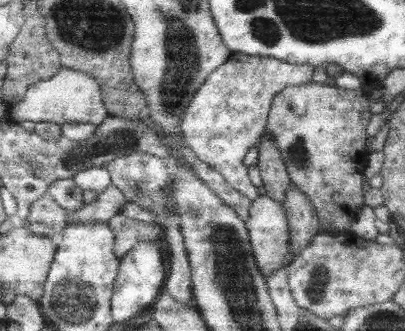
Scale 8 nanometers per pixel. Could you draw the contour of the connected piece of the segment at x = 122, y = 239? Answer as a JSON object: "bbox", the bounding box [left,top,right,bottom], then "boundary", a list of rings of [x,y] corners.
{"bbox":[107,214,162,257],"boundary":[[[117,214],[107,221],[115,234],[114,254],[125,257],[140,241],[152,241],[162,235],[159,226]]]}

